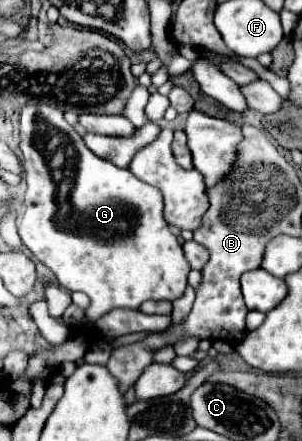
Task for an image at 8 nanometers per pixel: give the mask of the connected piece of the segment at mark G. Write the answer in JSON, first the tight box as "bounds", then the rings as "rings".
{"bounds":[19,103,191,321],"rings":[[[29,103],[21,109],[19,147],[23,151],[27,183],[27,211],[21,219],[19,235],[29,251],[55,273],[61,287],[89,295],[91,303],[85,309],[87,319],[97,321],[107,311],[121,307],[139,309],[147,299],[175,301],[185,293],[191,267],[185,261],[181,243],[163,219],[163,199],[155,187],[139,181],[129,169],[115,167],[91,153],[83,137],[65,121],[63,111],[53,105]]]}

